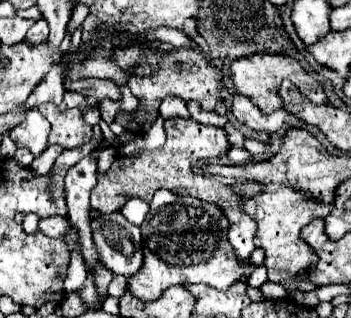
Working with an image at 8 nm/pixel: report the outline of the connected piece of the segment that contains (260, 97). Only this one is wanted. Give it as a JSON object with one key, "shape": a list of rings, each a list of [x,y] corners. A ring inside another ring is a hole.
{"shape":[[[252,54],[252,56],[248,56],[248,58],[240,58],[240,60],[232,62],[230,72],[232,72],[232,80],[234,80],[234,86],[236,86],[238,94],[250,98],[264,114],[282,108],[284,102],[282,102],[278,90],[280,90],[280,84],[282,84],[284,78],[288,78],[294,86],[298,86],[300,92],[302,92],[308,100],[312,100],[312,102],[316,102],[316,104],[326,104],[326,102],[328,102],[328,100],[326,100],[326,94],[324,94],[324,90],[322,90],[322,86],[312,78],[312,74],[310,74],[308,70],[304,70],[304,68],[300,66],[298,60],[294,60],[294,58],[290,58],[290,56],[282,56],[282,54]]]}

